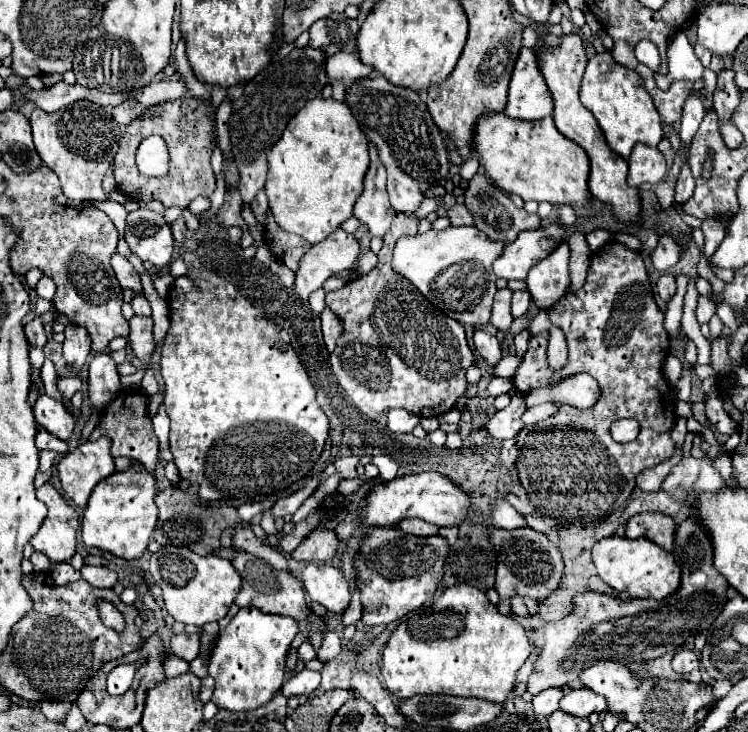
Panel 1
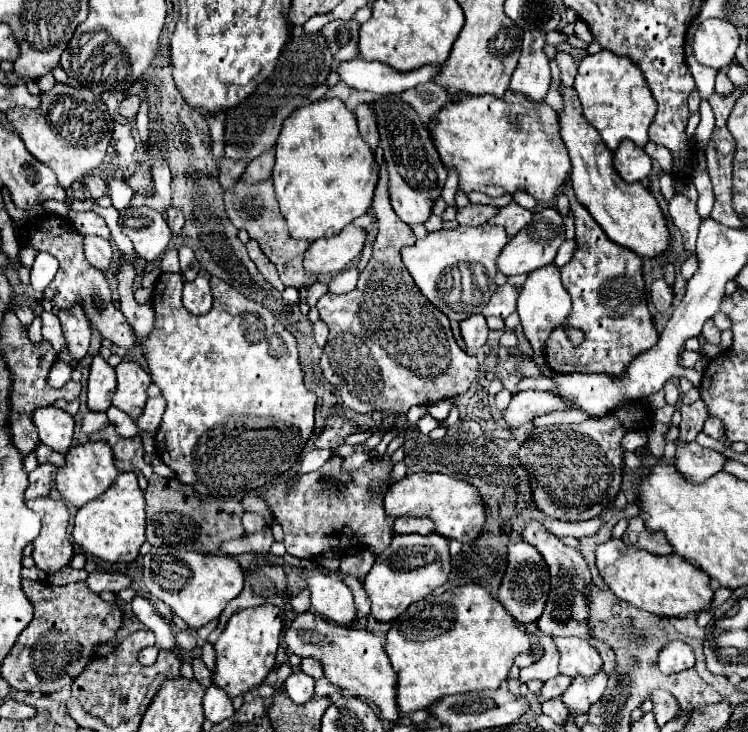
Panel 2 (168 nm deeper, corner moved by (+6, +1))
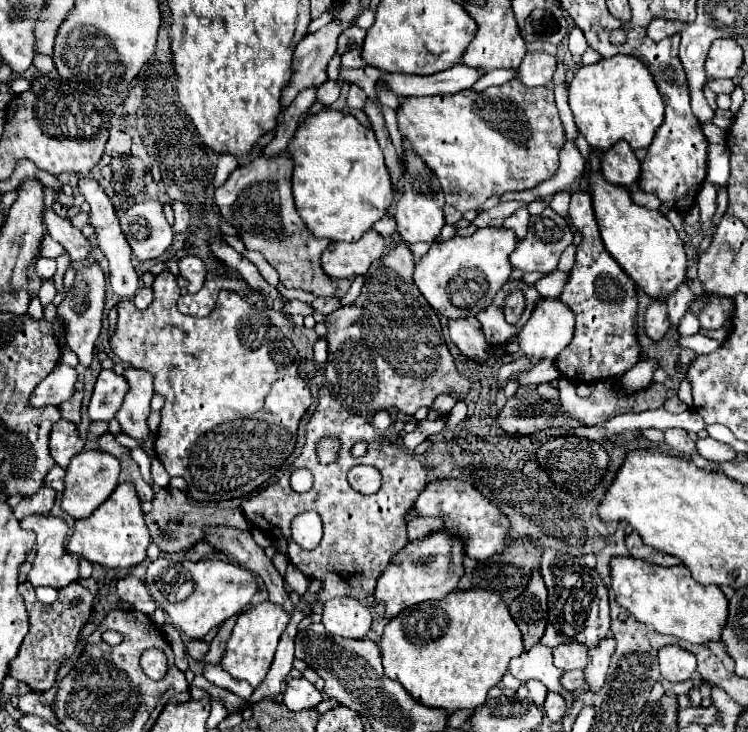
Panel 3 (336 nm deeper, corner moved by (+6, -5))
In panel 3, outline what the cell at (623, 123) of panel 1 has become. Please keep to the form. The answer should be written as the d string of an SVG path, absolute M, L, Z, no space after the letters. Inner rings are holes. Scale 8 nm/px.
M633 56L601 58L597 64L581 66L569 84L569 106L589 146L601 152L619 140L627 140L633 150L647 148L663 122L663 98L645 64Z

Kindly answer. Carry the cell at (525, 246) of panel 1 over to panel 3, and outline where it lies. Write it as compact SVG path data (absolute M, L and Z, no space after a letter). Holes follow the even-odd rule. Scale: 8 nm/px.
M545 208L529 222L527 236L517 244L509 262L521 272L549 274L557 268L561 252L571 244L573 234L565 218Z

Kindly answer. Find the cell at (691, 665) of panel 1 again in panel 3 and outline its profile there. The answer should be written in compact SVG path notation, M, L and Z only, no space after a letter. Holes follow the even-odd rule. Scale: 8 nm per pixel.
M665 646L659 650L661 676L669 682L681 682L695 674L695 656L681 646Z

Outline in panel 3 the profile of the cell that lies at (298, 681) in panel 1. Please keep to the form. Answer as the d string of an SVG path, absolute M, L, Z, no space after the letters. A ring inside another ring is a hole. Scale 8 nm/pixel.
M297 678L297 680L289 680L287 690L283 694L283 704L291 710L291 712L299 712L305 708L315 708L319 702L323 700L323 696L317 692L317 688L305 680L305 678Z

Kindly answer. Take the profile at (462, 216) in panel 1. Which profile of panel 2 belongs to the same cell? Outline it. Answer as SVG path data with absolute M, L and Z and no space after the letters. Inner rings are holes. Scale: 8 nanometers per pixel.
M467 204L465 208L459 208L457 212L457 222L461 226L481 226L489 218L497 214L495 206L483 206L483 204Z

